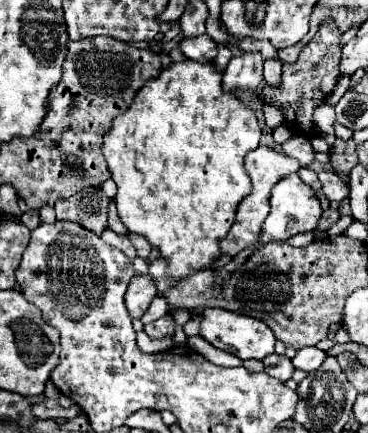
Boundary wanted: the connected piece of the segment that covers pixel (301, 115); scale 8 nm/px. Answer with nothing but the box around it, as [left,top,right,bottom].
[263,18,341,138]

